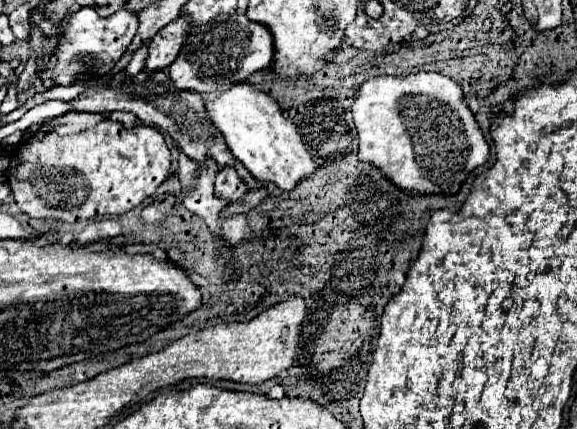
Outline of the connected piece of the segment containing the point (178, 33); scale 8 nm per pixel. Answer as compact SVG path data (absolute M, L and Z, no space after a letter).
M178 18L170 24L166 24L148 44L148 56L146 56L146 64L144 64L144 72L158 72L168 68L178 52L180 46L188 34L188 18Z

